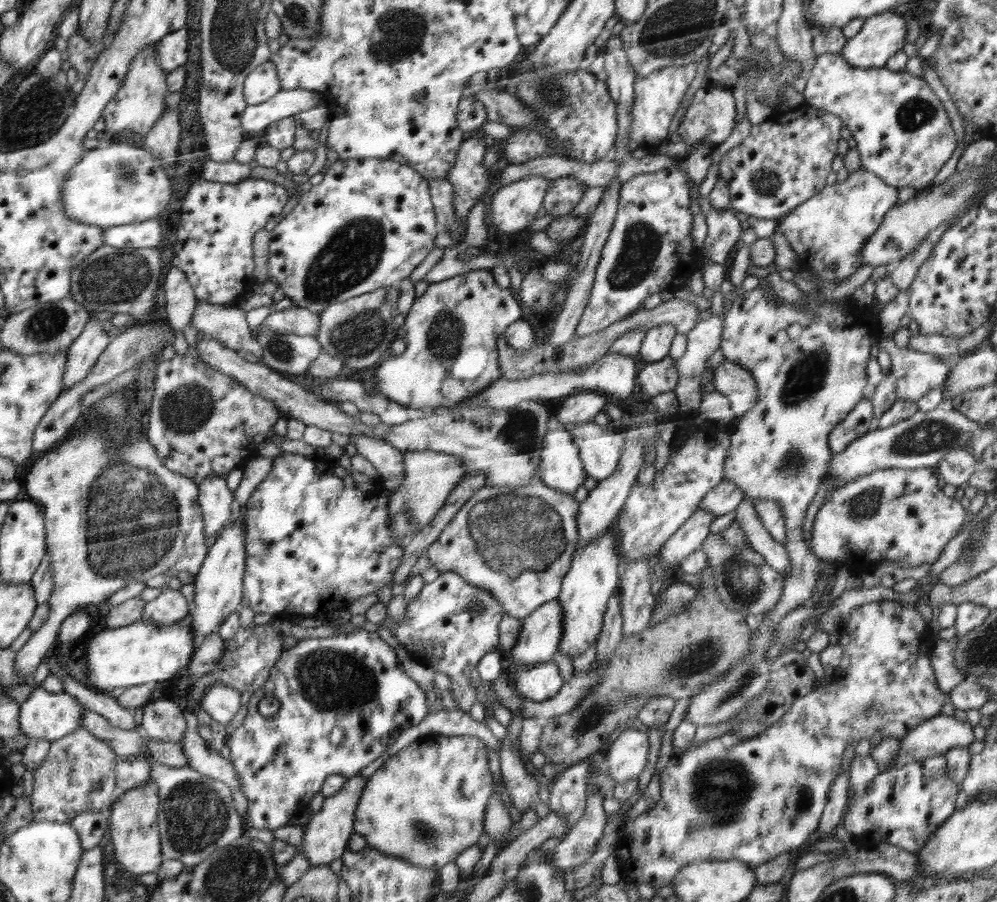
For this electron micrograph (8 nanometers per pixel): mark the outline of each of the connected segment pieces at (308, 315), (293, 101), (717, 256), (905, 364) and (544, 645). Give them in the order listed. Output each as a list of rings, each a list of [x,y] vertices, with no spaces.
[[[296,306],[282,311],[272,310],[262,325],[256,330],[252,330],[253,337],[257,340],[257,334],[260,331],[271,330],[287,336],[288,334],[298,334],[300,336],[317,336],[319,329],[319,316],[305,308]]]
[[[281,90],[266,102],[248,106],[241,125],[249,135],[262,133],[274,121],[314,108],[321,98],[320,94],[308,90]]]
[[[708,197],[699,201],[699,205],[701,214],[705,215],[708,224],[708,233],[701,253],[710,261],[724,263],[743,232],[742,222],[730,209],[716,210]]]
[[[882,339],[880,350],[891,356],[891,371],[896,376],[897,399],[917,401],[930,389],[944,385],[951,364],[943,357],[898,347],[894,339]]]
[[[556,598],[541,604],[532,614],[521,619],[521,623],[517,643],[511,649],[512,662],[517,664],[518,671],[522,666],[532,666],[552,660],[554,653],[559,650],[563,633],[563,612],[559,600]]]

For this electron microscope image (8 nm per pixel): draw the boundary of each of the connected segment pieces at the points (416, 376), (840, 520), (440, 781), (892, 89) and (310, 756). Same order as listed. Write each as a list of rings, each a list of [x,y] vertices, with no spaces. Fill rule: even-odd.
[[[470,271],[443,280],[440,284],[429,284],[406,313],[404,325],[396,328],[397,338],[402,338],[407,344],[404,353],[392,356],[372,369],[372,376],[376,376],[375,392],[414,410],[458,406],[501,377],[497,341],[506,328],[519,318],[521,314],[516,296],[510,288],[498,287],[492,271]]]
[[[936,467],[929,468],[918,468],[914,470],[907,469],[884,469],[878,470],[872,474],[866,474],[866,476],[854,480],[854,482],[846,482],[846,486],[840,486],[838,490],[832,492],[832,498],[830,500],[825,500],[814,518],[812,524],[812,533],[809,548],[811,552],[820,559],[823,564],[831,563],[834,568],[839,569],[845,567],[849,570],[851,575],[863,576],[865,574],[870,574],[876,566],[880,564],[894,564],[900,566],[900,568],[916,568],[922,564],[930,564],[937,562],[944,550],[949,540],[952,540],[954,536],[961,530],[964,526],[965,509],[962,507],[961,500],[956,500],[956,498],[948,498],[943,493],[943,490],[938,486],[938,480],[940,480],[940,475],[938,474],[938,469]]]
[[[429,733],[413,740],[406,748],[388,758],[371,776],[356,810],[354,832],[364,837],[369,848],[398,858],[406,858],[425,868],[442,868],[470,846],[482,834],[484,810],[488,810],[494,792],[494,778],[489,769],[489,751],[477,736],[446,736]]]
[[[826,53],[817,56],[811,71],[812,74],[806,77],[808,80],[806,89],[802,92],[802,96],[805,98],[805,104],[835,114],[841,120],[842,126],[846,126],[846,128],[850,130],[851,136],[854,136],[854,140],[856,140],[857,147],[855,149],[860,153],[861,168],[865,168],[871,173],[874,173],[878,178],[881,178],[887,186],[893,186],[897,189],[906,188],[906,186],[911,186],[916,190],[924,189],[931,184],[932,179],[940,172],[940,168],[944,166],[944,163],[948,162],[949,158],[952,158],[952,154],[954,154],[954,149],[956,148],[956,135],[954,134],[954,129],[952,128],[950,118],[942,102],[938,99],[924,78],[912,76],[912,74],[909,74],[906,70],[905,72],[892,72],[892,70],[888,70],[884,67],[877,69],[853,67],[843,59],[841,53]]]
[[[364,629],[354,630],[352,633],[339,633],[326,638],[304,638],[299,640],[294,647],[288,648],[282,653],[280,660],[277,661],[273,670],[270,670],[270,677],[261,686],[252,692],[250,702],[248,702],[248,713],[242,725],[235,729],[229,736],[225,736],[226,746],[231,748],[231,763],[236,771],[237,777],[241,784],[241,791],[248,801],[247,821],[242,825],[250,828],[268,828],[274,830],[280,828],[284,824],[288,824],[292,820],[290,814],[296,814],[302,808],[308,808],[312,796],[316,794],[316,790],[320,790],[320,786],[324,786],[324,782],[334,774],[342,774],[347,779],[358,775],[365,766],[370,762],[374,762],[376,758],[381,756],[390,744],[402,734],[405,730],[416,726],[428,714],[426,708],[426,696],[424,692],[418,688],[418,684],[406,676],[402,672],[402,666],[396,660],[396,650],[390,648],[385,639],[378,632],[368,632]],[[265,696],[273,696],[278,700],[280,708],[278,714],[272,718],[264,718],[258,712],[258,705]]]

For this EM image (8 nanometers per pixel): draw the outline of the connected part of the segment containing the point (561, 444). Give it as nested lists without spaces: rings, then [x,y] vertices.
[[[562,428],[548,429],[543,440],[538,477],[550,489],[574,496],[588,476],[578,457],[578,447]]]

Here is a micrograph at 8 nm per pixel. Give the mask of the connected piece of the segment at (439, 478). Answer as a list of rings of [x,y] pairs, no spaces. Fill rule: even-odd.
[[[420,450],[420,452],[408,452],[404,454],[404,482],[400,488],[391,494],[389,506],[389,518],[393,521],[393,534],[404,543],[410,542],[415,532],[415,526],[421,531],[424,526],[436,516],[436,512],[444,506],[444,500],[452,488],[466,478],[466,468],[462,466],[460,458],[454,458],[450,454],[434,452],[432,450]],[[410,518],[415,520],[415,526],[410,523]]]

